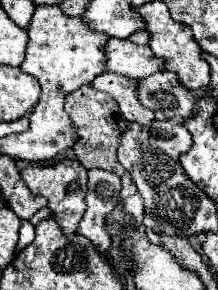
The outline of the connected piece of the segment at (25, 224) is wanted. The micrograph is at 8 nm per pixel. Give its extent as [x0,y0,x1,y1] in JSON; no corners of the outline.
[17,221,35,254]

